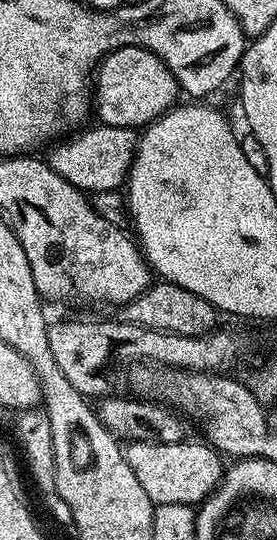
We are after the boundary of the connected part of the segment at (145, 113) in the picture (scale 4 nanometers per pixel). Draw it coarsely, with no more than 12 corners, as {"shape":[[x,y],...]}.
{"shape":[[142,46],[95,71],[98,119],[144,128],[178,101],[177,77]]}

